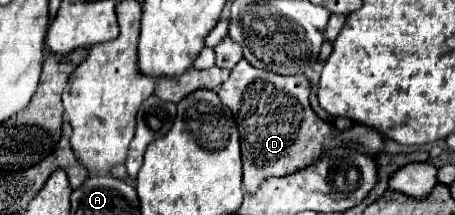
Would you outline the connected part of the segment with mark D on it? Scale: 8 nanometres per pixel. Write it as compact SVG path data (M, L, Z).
M241 60L217 94L237 122L243 156L243 186L249 194L259 190L269 178L287 176L317 164L323 156L321 148L325 146L339 148L343 144L359 144L375 154L381 154L385 148L381 134L371 126L355 122L345 132L339 132L329 122L321 120L309 104L311 82L303 74L279 76L267 70L257 70L247 60Z

